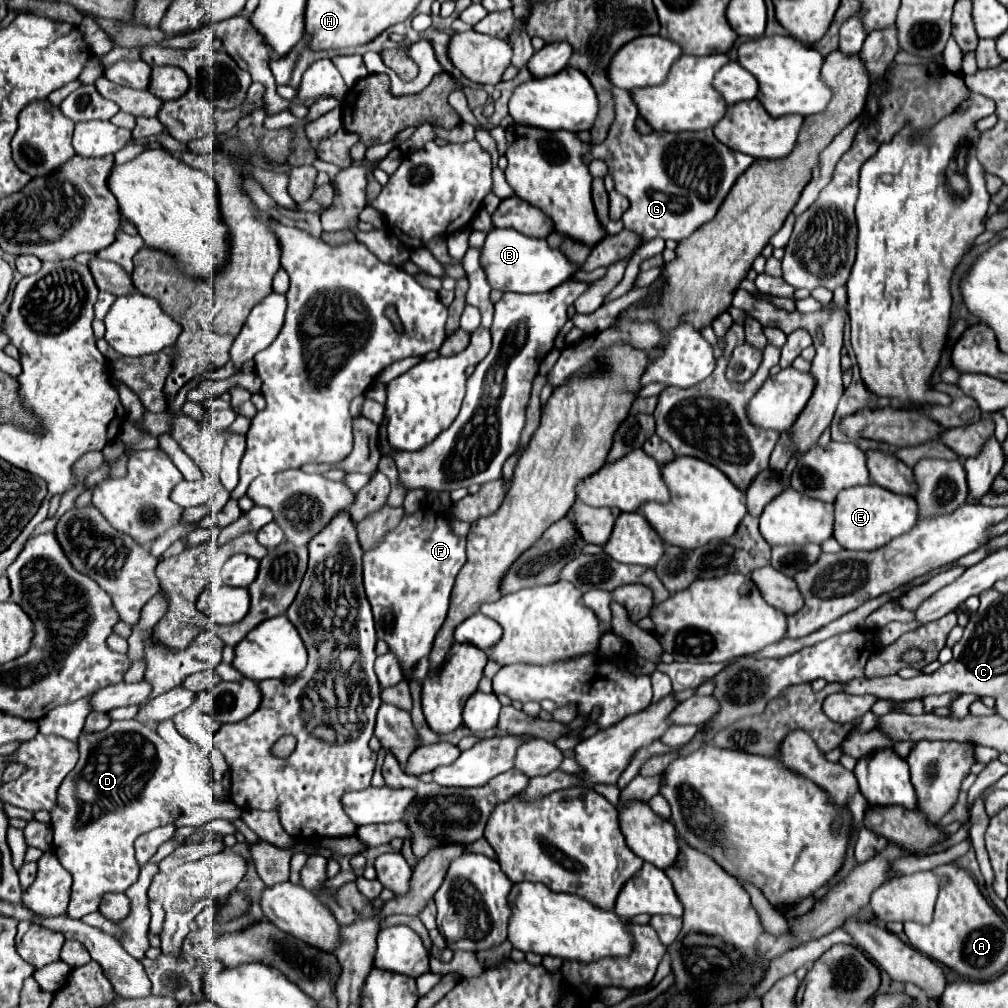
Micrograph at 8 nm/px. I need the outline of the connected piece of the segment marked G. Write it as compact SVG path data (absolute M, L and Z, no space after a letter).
M613 88L615 96L615 120L607 132L607 138L599 146L591 146L589 152L583 156L583 162L589 164L593 160L603 160L613 176L615 190L623 194L631 206L623 214L623 224L627 230L637 232L645 242L651 238L665 238L665 240L683 240L689 238L697 228L707 224L715 218L717 208L729 194L735 180L751 166L753 158L741 152L735 152L723 146L715 136L713 130L703 132L653 132L649 136L641 136L635 130L637 120L637 106L633 104L631 96L621 88Z

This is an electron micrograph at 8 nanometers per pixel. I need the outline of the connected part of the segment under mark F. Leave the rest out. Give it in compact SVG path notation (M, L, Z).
M421 508L405 516L375 550L363 556L365 594L373 608L377 638L385 640L389 650L399 656L407 682L413 678L417 662L431 652L435 634L445 622L455 578L467 560L465 542L453 534L443 516L425 514Z

